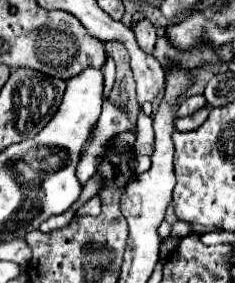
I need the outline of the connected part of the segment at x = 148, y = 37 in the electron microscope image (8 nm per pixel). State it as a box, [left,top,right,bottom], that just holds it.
[133,19,157,53]

